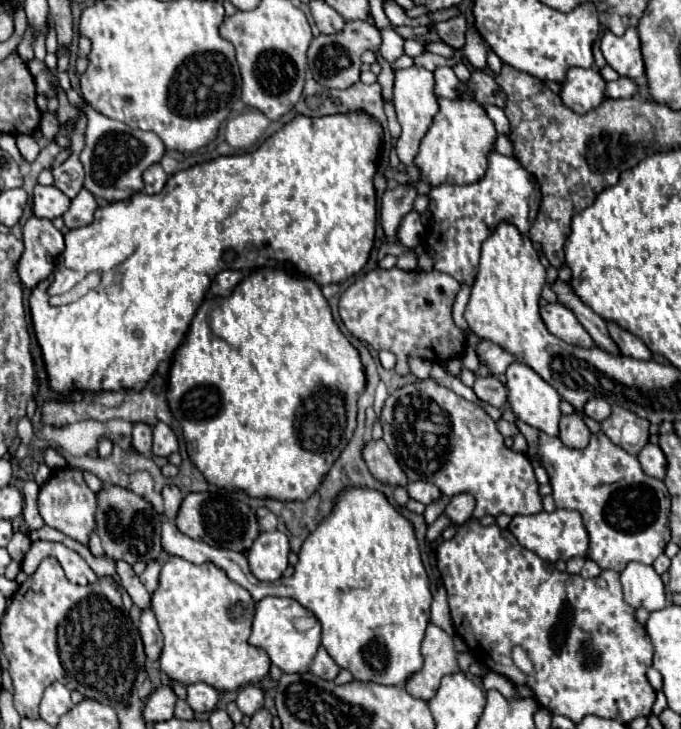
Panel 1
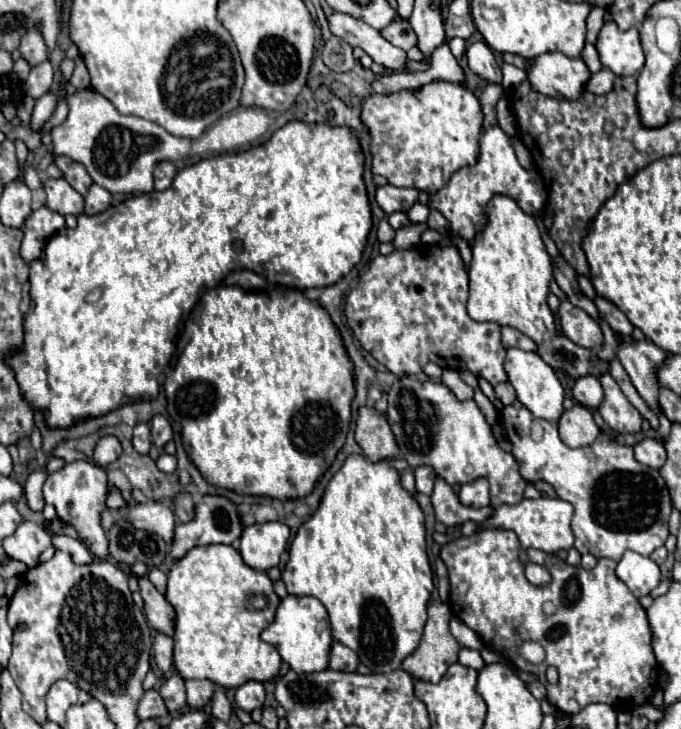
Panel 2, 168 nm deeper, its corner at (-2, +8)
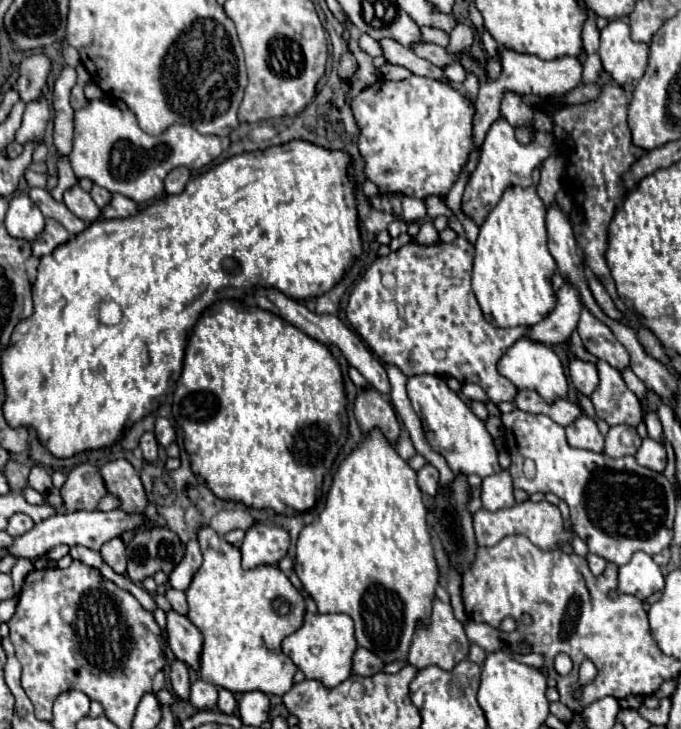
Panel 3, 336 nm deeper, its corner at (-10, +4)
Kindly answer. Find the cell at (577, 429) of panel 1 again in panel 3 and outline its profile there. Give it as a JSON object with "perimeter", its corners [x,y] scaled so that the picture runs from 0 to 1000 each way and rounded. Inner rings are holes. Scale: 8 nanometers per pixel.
{"perimeter":[[[853,569],[844,580],[833,586],[833,605],[838,613],[865,616],[874,621],[885,619],[885,597],[880,594],[874,578],[862,569]]]}

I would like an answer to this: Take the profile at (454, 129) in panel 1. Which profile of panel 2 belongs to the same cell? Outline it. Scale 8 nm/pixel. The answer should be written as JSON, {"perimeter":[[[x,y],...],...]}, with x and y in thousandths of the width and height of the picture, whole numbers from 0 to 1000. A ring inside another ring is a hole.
{"perimeter":[[[639,111],[580,130],[548,128],[533,144],[530,163],[545,182],[548,237],[568,243],[574,254],[642,265],[671,232],[703,218],[709,152],[683,117]]]}

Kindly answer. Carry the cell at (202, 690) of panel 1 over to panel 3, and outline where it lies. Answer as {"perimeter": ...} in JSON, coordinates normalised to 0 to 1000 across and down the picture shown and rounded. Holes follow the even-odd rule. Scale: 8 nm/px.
{"perimeter":[[[289,931],[280,940],[280,967],[289,973],[316,973],[319,967],[319,942],[298,931]]]}

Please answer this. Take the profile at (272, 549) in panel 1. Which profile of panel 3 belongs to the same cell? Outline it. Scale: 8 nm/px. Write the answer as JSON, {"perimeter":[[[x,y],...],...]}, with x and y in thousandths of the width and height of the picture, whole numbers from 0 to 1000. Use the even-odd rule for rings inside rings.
{"perimeter":[[[374,717],[363,726],[351,753],[357,761],[357,781],[407,775],[424,756],[424,731],[416,723]]]}

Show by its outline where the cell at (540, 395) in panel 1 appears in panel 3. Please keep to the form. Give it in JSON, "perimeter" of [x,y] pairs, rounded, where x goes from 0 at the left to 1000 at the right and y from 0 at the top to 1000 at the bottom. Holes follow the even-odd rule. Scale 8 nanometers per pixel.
{"perimeter":[[[780,465],[756,468],[742,481],[742,487],[733,492],[730,509],[739,517],[744,517],[759,534],[783,534],[783,536],[789,536],[803,553],[821,547],[821,545],[833,545],[833,517],[830,517],[827,498],[815,487],[815,481],[800,471],[789,471],[789,468],[780,468]]]}

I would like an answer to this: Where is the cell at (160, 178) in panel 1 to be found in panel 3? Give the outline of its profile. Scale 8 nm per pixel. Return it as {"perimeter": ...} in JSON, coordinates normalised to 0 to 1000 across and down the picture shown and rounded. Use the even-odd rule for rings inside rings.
{"perimeter":[[[275,229],[254,232],[242,246],[242,262],[245,265],[266,265],[272,259],[278,243],[280,243],[280,235]]]}

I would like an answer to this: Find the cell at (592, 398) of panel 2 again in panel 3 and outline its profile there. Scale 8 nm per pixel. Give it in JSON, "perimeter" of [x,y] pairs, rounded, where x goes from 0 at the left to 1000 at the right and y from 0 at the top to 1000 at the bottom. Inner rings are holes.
{"perimeter":[[[836,487],[836,517],[838,525],[844,528],[847,536],[853,536],[856,542],[868,542],[871,534],[880,525],[880,514],[877,514],[877,503],[865,495],[853,495],[847,487]]]}

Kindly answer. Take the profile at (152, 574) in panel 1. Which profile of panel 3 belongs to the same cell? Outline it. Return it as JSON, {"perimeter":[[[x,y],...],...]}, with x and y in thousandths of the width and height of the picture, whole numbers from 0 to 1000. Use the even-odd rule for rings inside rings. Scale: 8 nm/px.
{"perimeter":[[[245,805],[245,822],[248,822],[248,827],[251,827],[251,833],[260,838],[260,841],[266,841],[266,844],[275,844],[275,838],[278,838],[278,833],[275,833],[275,819],[272,819],[272,813],[269,811],[254,811],[251,805]]]}

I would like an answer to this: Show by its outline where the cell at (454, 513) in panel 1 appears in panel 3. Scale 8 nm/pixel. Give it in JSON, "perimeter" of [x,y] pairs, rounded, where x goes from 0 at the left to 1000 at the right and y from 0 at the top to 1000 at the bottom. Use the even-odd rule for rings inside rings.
{"perimeter":[[[736,646],[730,652],[712,654],[709,657],[709,674],[706,674],[706,687],[709,695],[718,701],[730,701],[739,695],[753,695],[756,682],[753,682],[753,657],[747,646]]]}

